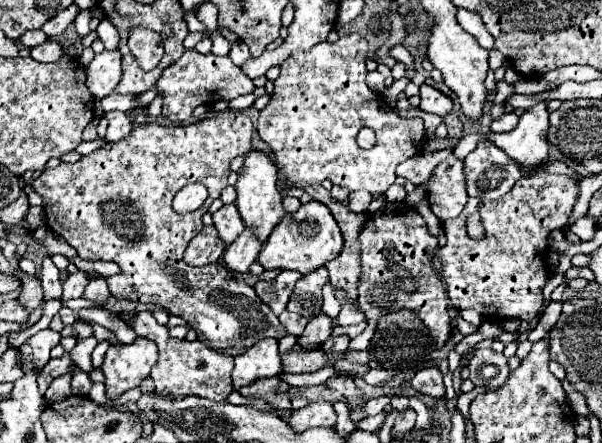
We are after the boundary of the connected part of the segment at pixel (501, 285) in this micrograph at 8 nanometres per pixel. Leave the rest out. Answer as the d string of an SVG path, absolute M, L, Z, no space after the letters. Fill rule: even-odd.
M545 170L523 176L507 194L503 194L499 200L493 200L489 204L483 204L479 198L469 198L463 214L443 224L447 244L439 248L437 254L433 256L433 268L447 284L447 294L451 298L451 304L457 310L475 308L487 322L501 322L507 318L519 318L531 322L543 306L541 290L549 280L547 236L553 230L559 230L567 224L577 198L579 198L579 186L571 176L549 174ZM473 212L479 212L483 218L483 226L485 226L483 240L471 240L465 234L465 218Z

